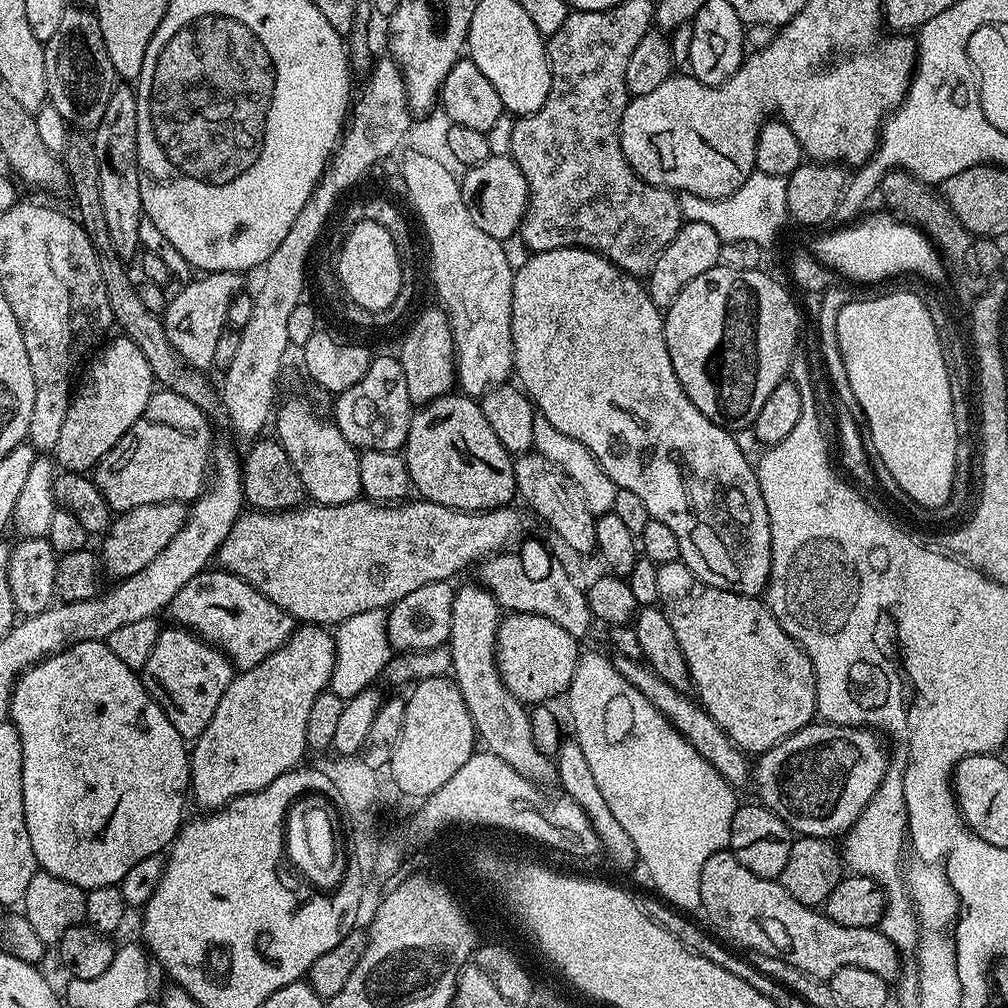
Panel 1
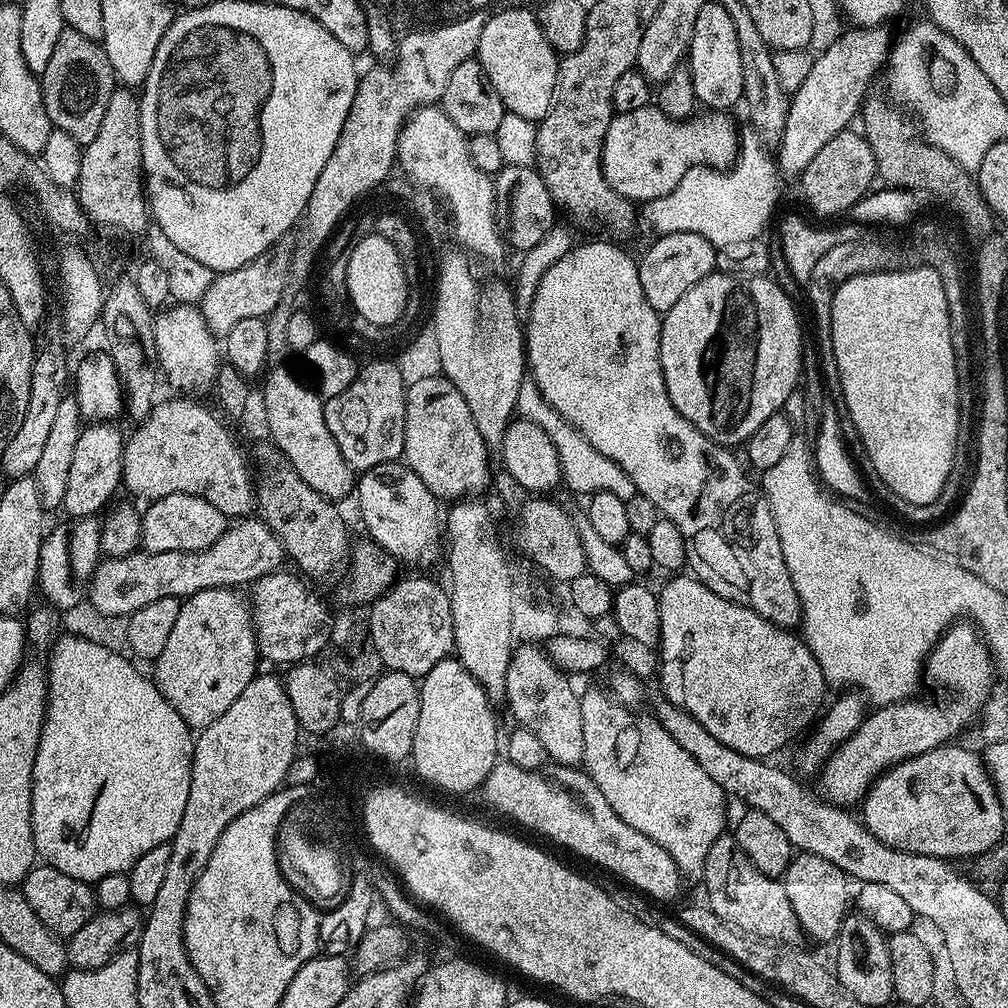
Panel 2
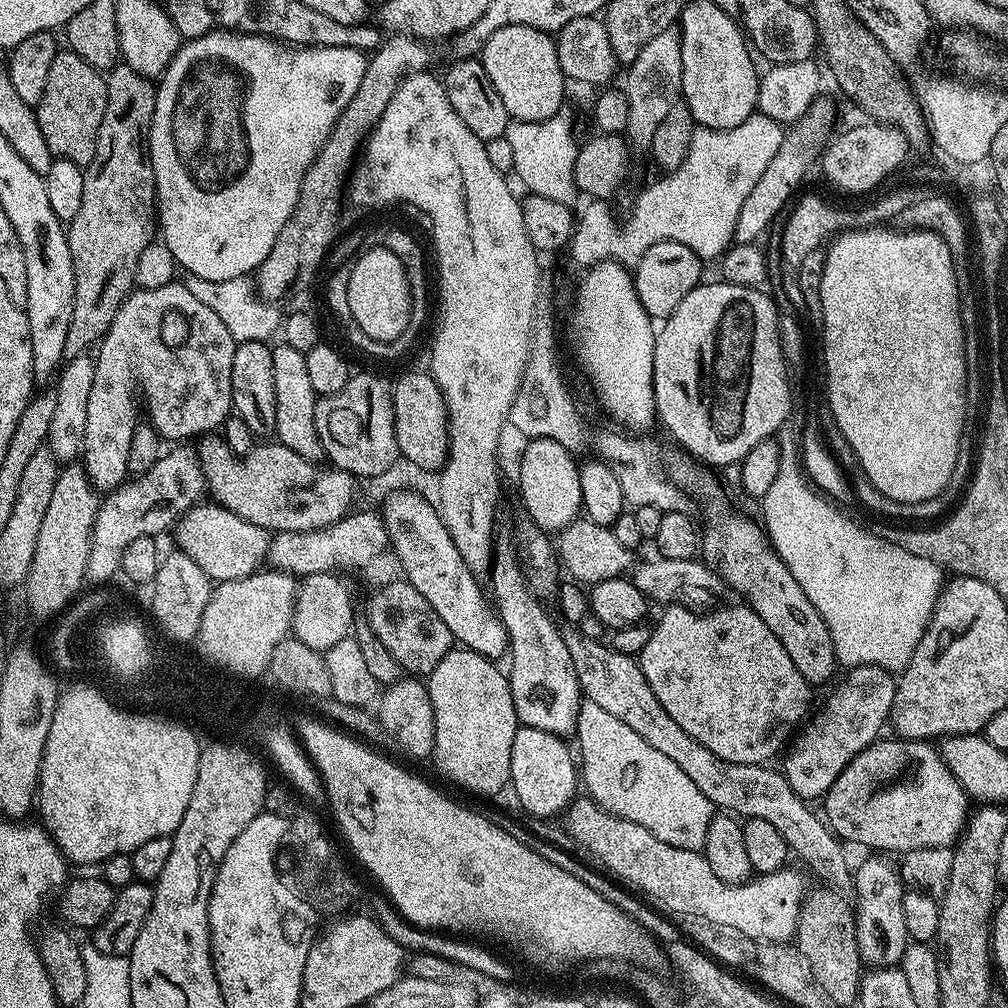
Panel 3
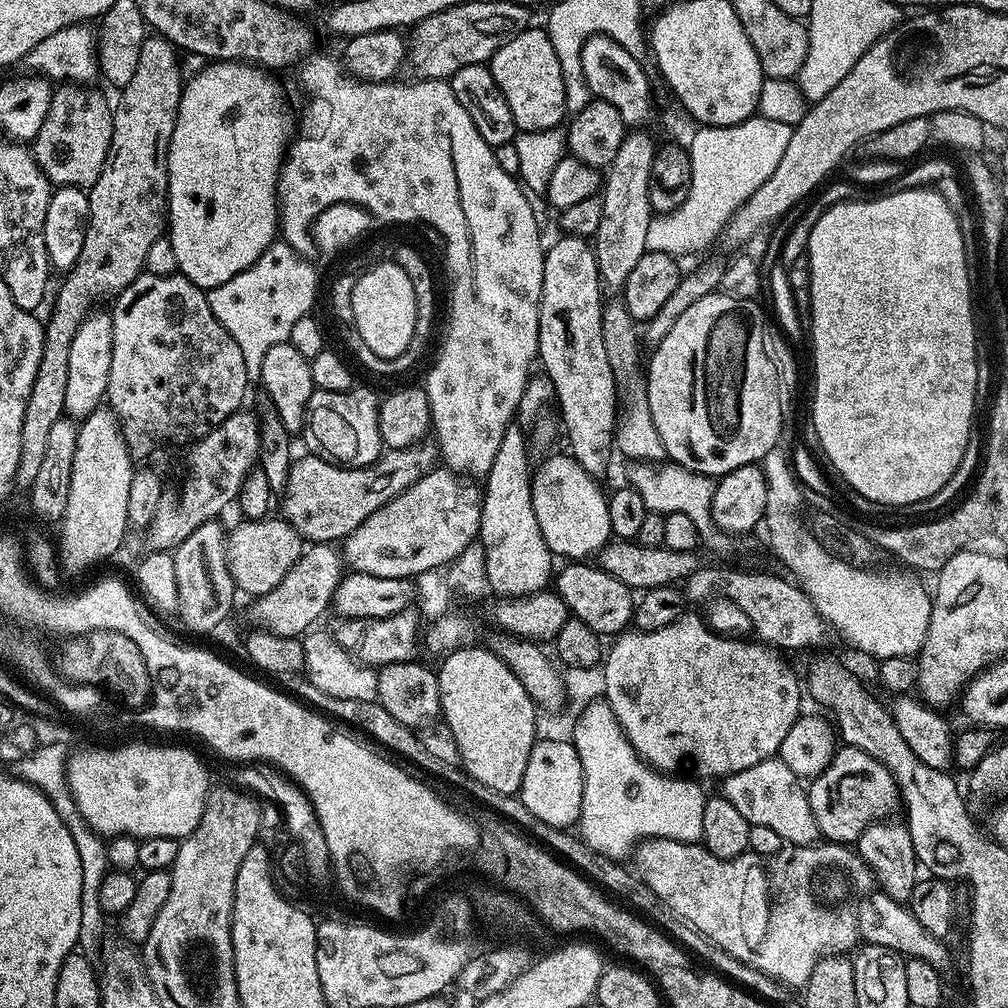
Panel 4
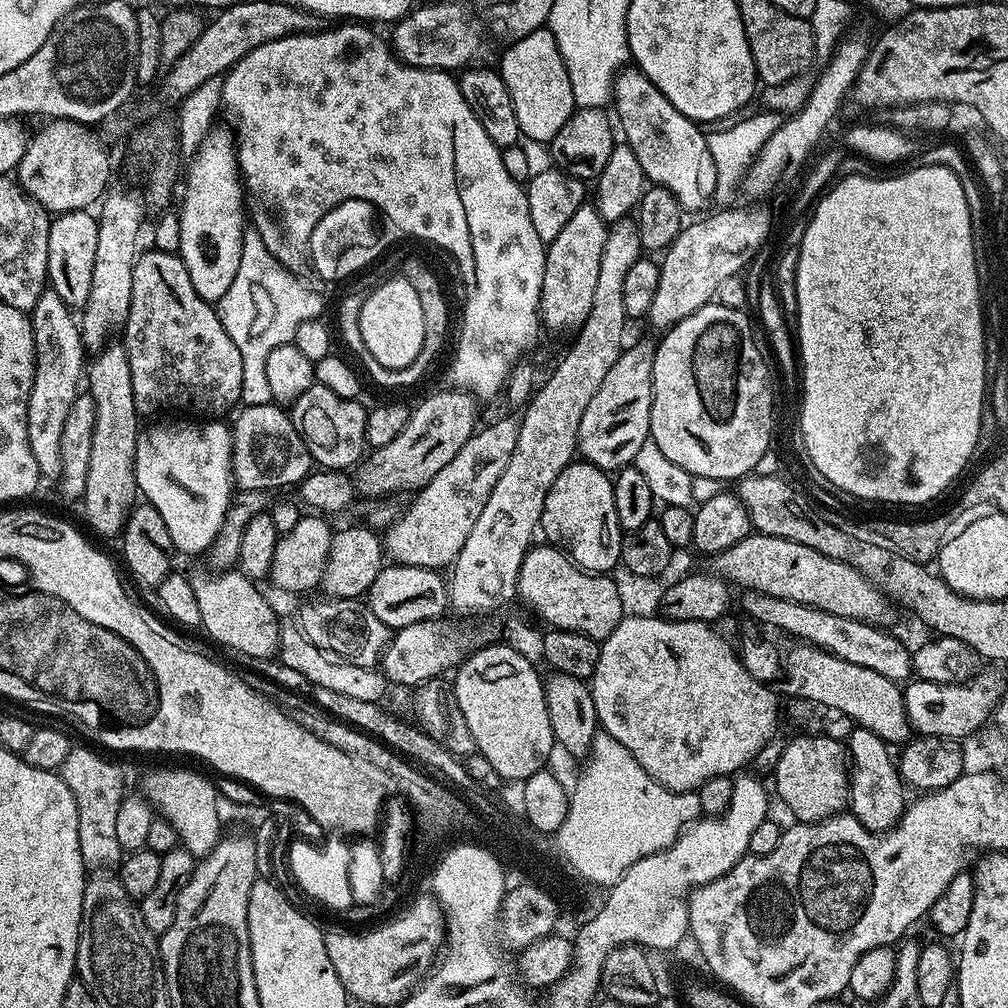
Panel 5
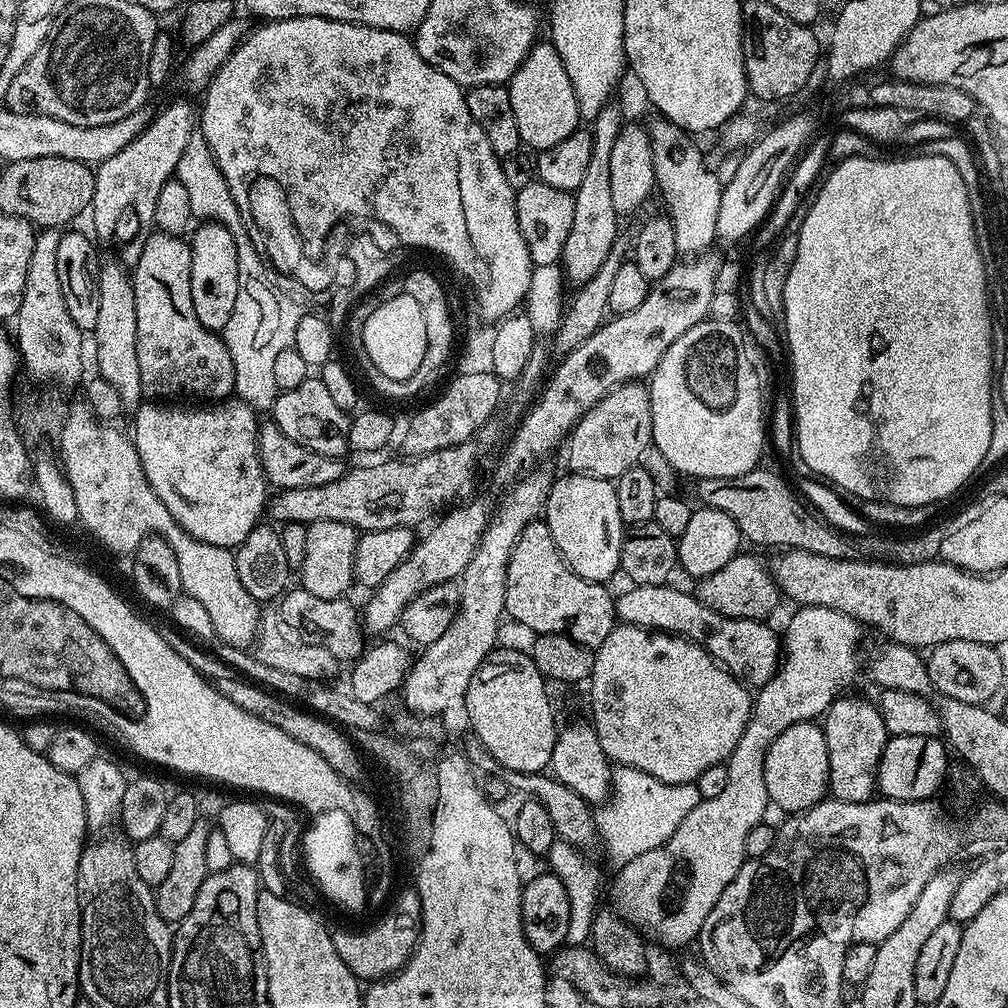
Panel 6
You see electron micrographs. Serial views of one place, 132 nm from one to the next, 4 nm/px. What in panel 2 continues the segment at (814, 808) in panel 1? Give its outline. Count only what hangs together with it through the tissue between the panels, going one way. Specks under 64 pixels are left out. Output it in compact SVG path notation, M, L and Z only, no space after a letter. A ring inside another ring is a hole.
M957 622L944 631L940 641L936 643L928 659L924 661L923 679L928 680L936 688L944 688L944 696L948 700L920 700L921 698L909 698L901 700L898 704L885 704L877 707L876 712L869 711L865 715L864 722L846 742L842 742L832 751L832 757L824 763L818 780L824 783L828 791L827 799L836 806L859 805L864 795L868 793L874 781L888 769L908 760L918 754L926 754L935 748L941 748L943 744L955 741L956 736L968 723L975 721L981 715L984 704L994 691L992 679L998 676L998 669L993 661L991 652L988 651L988 643L971 623Z

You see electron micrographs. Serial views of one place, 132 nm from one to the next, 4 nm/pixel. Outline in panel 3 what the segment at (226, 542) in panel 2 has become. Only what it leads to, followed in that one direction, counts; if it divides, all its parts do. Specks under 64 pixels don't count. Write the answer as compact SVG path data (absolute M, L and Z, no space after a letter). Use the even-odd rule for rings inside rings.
M356 510L329 528L319 528L313 532L275 533L268 546L267 563L273 569L303 578L319 572L336 572L340 568L368 568L388 547L388 531L383 515L379 511Z

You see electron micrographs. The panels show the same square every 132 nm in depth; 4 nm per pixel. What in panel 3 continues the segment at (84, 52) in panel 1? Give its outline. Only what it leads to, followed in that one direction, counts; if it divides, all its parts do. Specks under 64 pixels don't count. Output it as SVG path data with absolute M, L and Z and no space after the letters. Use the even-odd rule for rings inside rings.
M70 50L57 51L46 78L46 90L34 108L42 138L46 138L46 146L50 146L53 157L81 166L92 161L102 126L102 114L106 114L107 97L108 81L101 69L90 66L90 62Z

